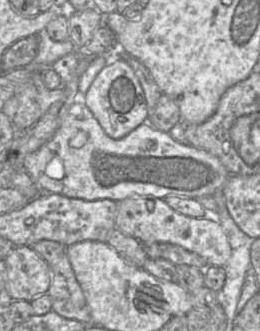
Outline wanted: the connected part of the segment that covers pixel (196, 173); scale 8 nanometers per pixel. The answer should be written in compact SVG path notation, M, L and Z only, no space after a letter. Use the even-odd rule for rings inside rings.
M74 103L61 119L54 136L25 158L24 171L44 193L55 193L85 201L109 199L116 202L141 196L159 199L168 196L213 196L217 191L222 191L230 177L216 156L191 145L179 143L168 132L157 130L148 123L143 123L123 138L111 138L84 103ZM80 133L86 133L86 142L81 147L72 146L72 139Z

